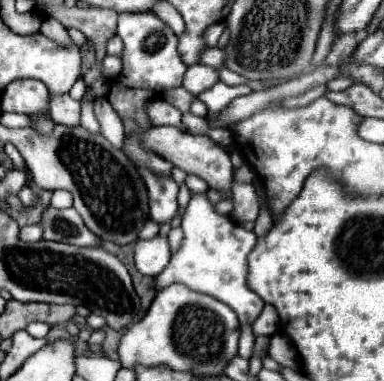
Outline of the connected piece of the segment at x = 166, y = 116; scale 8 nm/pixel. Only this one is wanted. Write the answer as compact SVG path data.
M155 100L147 106L147 114L153 126L171 125L181 127L181 112L162 100Z

